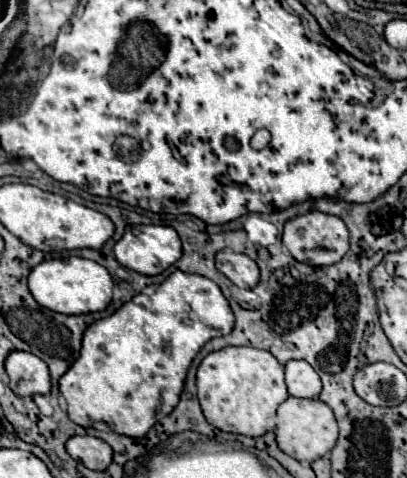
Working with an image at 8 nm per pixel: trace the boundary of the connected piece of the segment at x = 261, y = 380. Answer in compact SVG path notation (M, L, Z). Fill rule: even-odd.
M226 346L210 352L196 374L198 400L206 420L232 434L262 436L276 428L276 408L288 398L284 366L268 352L252 346Z

